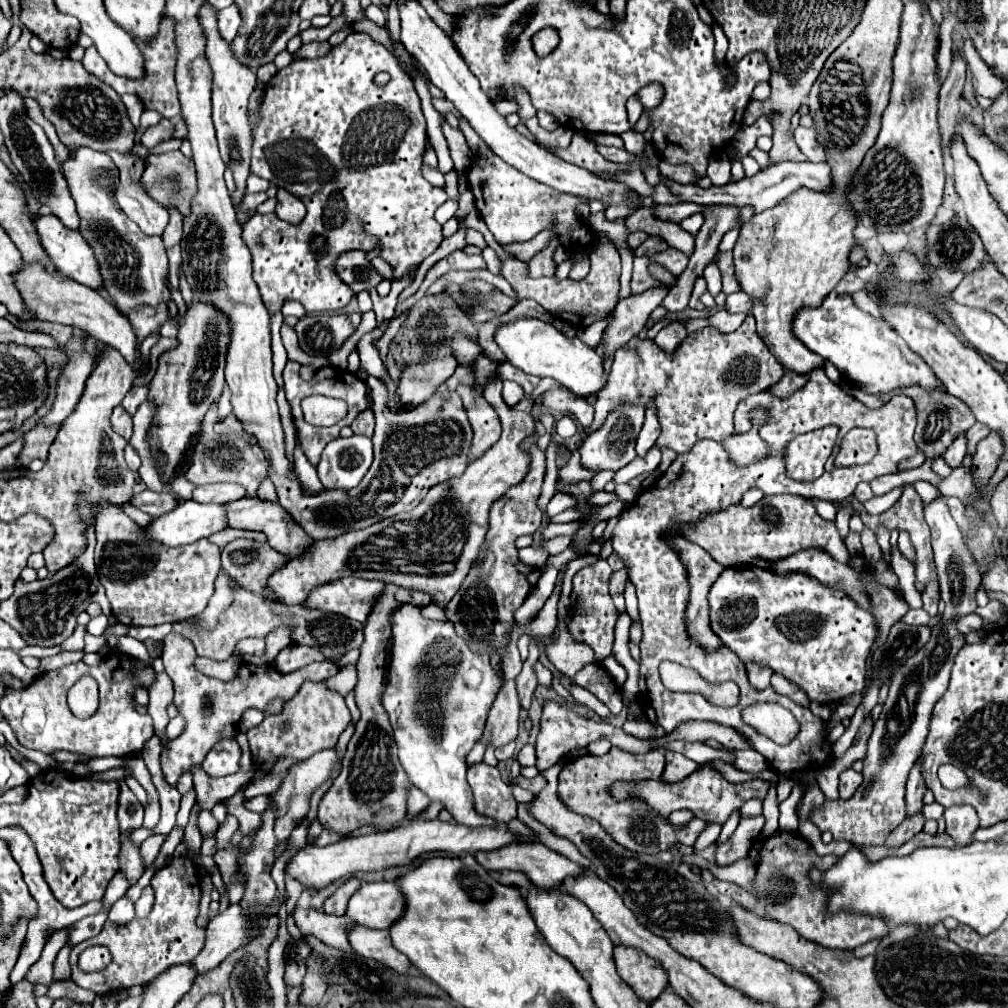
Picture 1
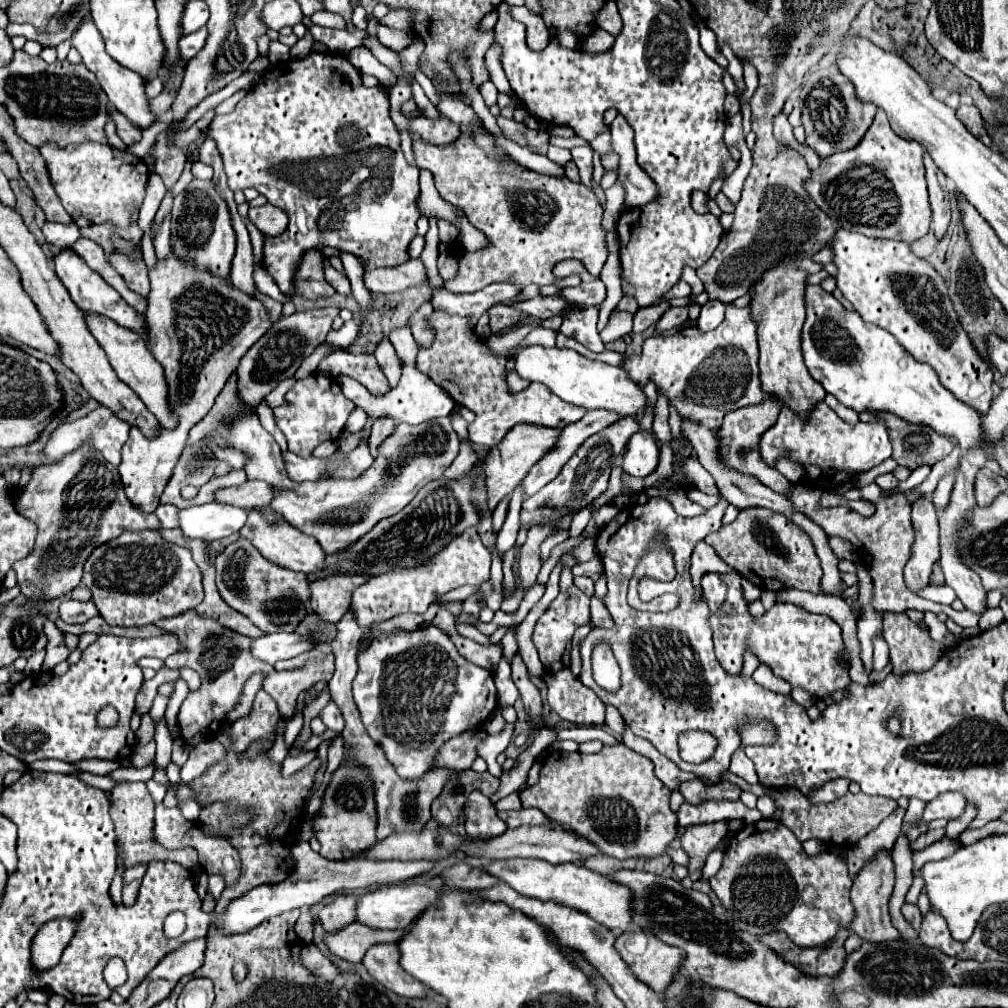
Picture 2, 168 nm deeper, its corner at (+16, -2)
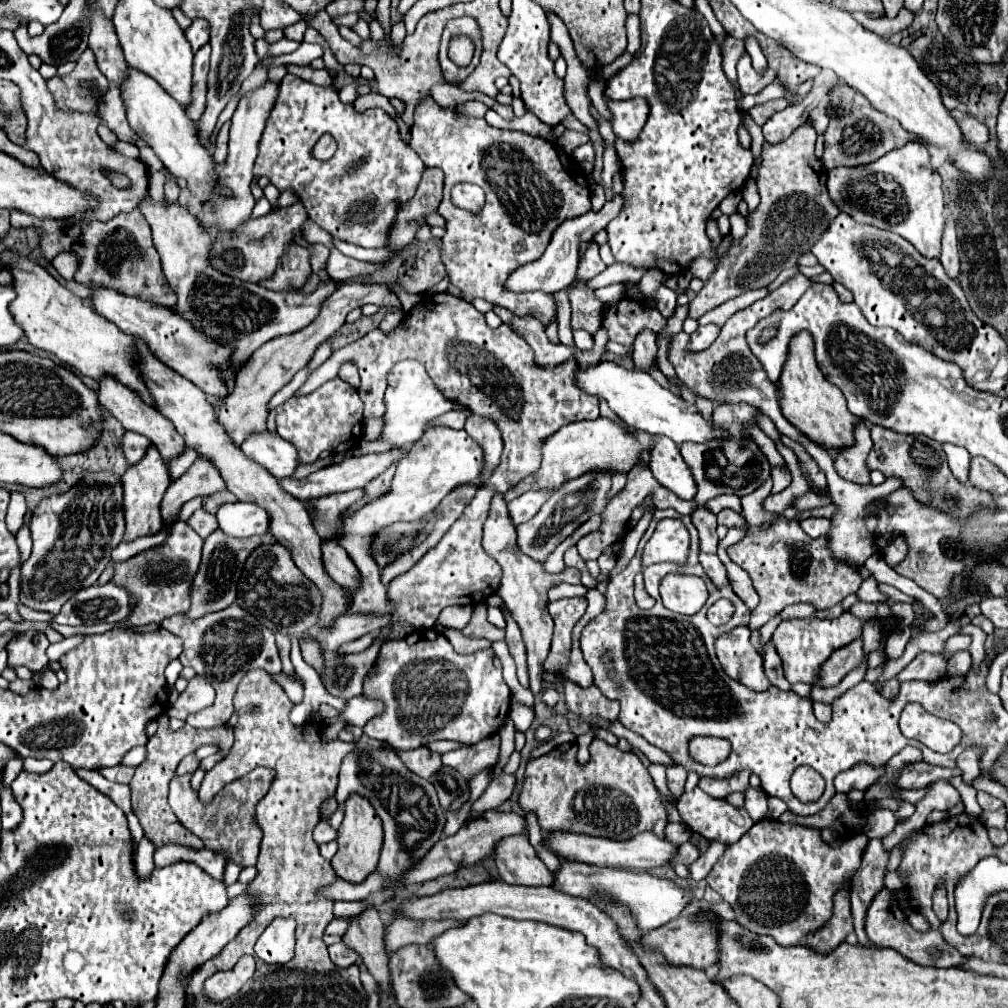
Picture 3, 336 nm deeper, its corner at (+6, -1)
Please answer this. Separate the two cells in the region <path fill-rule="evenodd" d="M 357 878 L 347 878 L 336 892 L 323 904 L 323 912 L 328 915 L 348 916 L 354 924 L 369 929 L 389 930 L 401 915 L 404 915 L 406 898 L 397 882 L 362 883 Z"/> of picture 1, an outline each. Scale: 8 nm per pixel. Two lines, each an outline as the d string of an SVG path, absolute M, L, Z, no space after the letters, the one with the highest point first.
M347 878L323 904L323 912L328 915L346 916L348 900L360 889L360 884L357 878Z
M397 882L362 883L362 887L348 900L346 916L354 924L369 929L389 930L401 915L404 915L406 898L399 889Z

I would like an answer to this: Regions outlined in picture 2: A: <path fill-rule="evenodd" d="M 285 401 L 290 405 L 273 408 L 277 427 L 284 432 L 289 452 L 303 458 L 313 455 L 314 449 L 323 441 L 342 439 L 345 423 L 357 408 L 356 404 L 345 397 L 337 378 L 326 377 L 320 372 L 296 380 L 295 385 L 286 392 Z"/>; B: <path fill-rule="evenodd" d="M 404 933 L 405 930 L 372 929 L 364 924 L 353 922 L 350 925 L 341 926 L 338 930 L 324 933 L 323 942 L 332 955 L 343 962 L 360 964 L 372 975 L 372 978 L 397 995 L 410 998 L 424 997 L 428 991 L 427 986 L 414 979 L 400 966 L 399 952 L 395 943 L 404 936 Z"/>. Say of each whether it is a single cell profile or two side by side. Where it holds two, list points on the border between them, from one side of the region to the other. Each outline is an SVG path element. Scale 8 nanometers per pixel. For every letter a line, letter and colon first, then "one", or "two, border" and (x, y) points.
A: one
B: two, border (394, 944), (391, 942), (375, 942), (365, 951), (360, 963)

